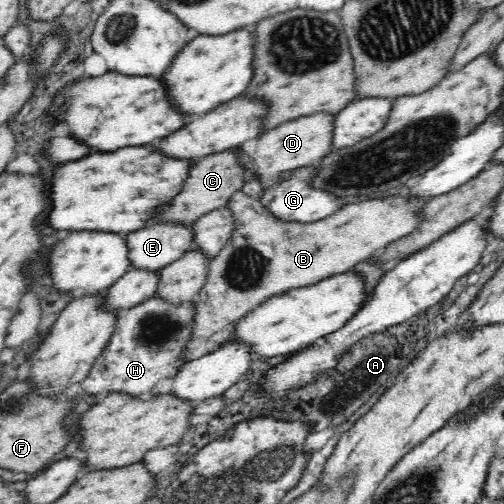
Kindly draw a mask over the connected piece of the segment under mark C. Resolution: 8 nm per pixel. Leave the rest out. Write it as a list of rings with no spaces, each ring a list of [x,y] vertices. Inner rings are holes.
[[[229,149],[199,158],[190,166],[188,176],[182,184],[182,190],[170,202],[158,206],[156,212],[150,216],[150,222],[164,221],[164,223],[172,225],[192,225],[195,220],[198,220],[198,217],[226,207],[228,198],[236,190],[242,188],[242,184],[248,176],[253,175],[255,177],[253,171],[250,172],[244,167],[240,167],[238,155]]]

